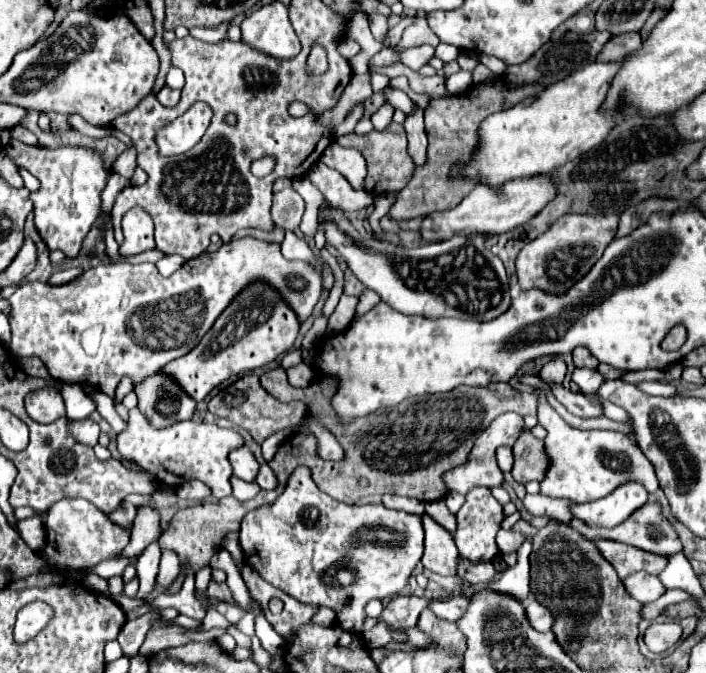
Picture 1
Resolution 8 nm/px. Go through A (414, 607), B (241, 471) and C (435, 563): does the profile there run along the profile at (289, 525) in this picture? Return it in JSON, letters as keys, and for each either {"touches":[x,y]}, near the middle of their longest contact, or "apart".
{"A":{"touches":[393,597]},"B":"apart","C":{"touches":[424,537]}}

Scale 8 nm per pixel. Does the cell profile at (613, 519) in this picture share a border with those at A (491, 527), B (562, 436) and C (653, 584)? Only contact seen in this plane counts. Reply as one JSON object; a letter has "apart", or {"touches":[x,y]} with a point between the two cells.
{"A":"apart","B":{"touches":[613,490]},"C":"apart"}

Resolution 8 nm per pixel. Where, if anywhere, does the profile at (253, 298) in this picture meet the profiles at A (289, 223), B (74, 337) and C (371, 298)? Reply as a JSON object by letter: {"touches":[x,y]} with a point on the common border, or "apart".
{"A":"apart","B":{"touches":[228,306]},"C":"apart"}

